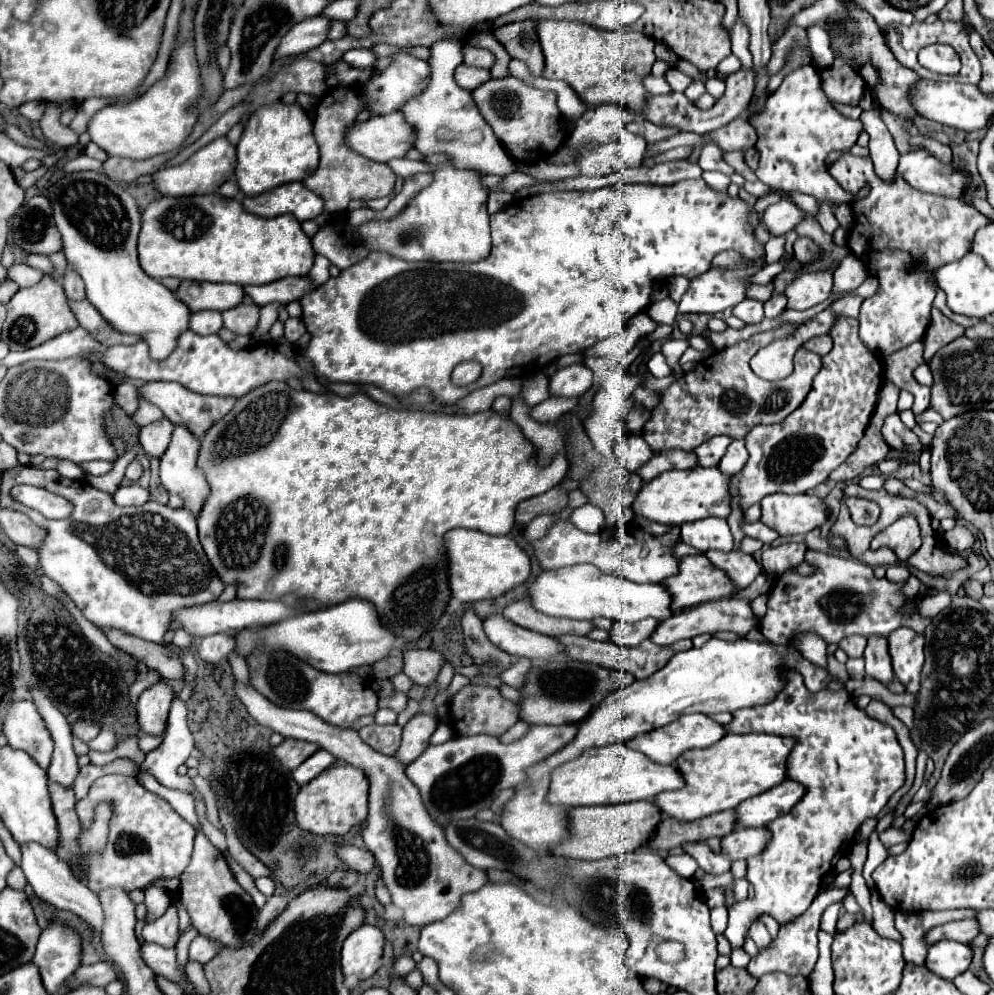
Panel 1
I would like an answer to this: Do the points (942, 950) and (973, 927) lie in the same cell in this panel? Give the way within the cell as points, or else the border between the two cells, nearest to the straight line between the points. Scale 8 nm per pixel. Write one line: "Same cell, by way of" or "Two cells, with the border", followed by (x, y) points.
Two cells, with the border (928, 946), (934, 945), (937, 941), (942, 941), (943, 939), (959, 941), (959, 943), (970, 944)

